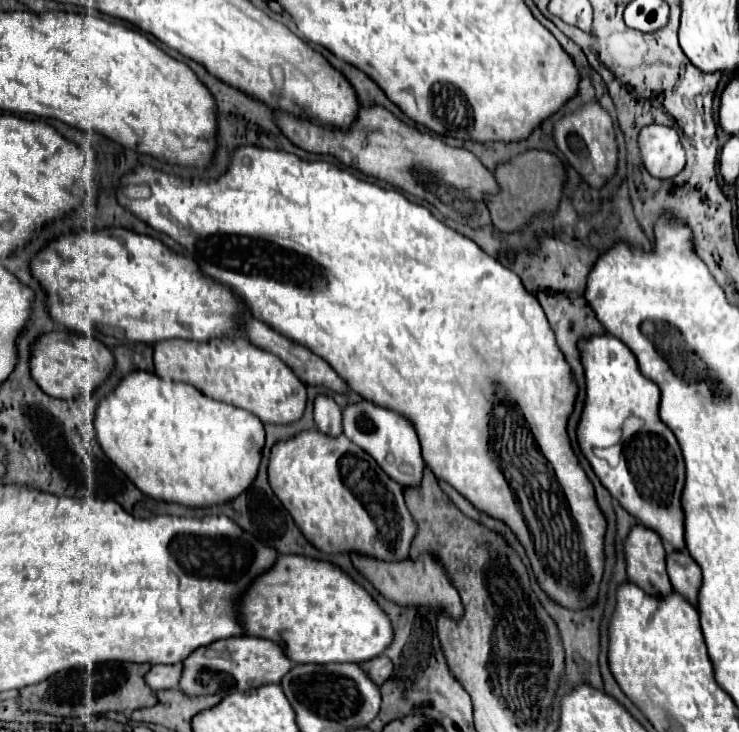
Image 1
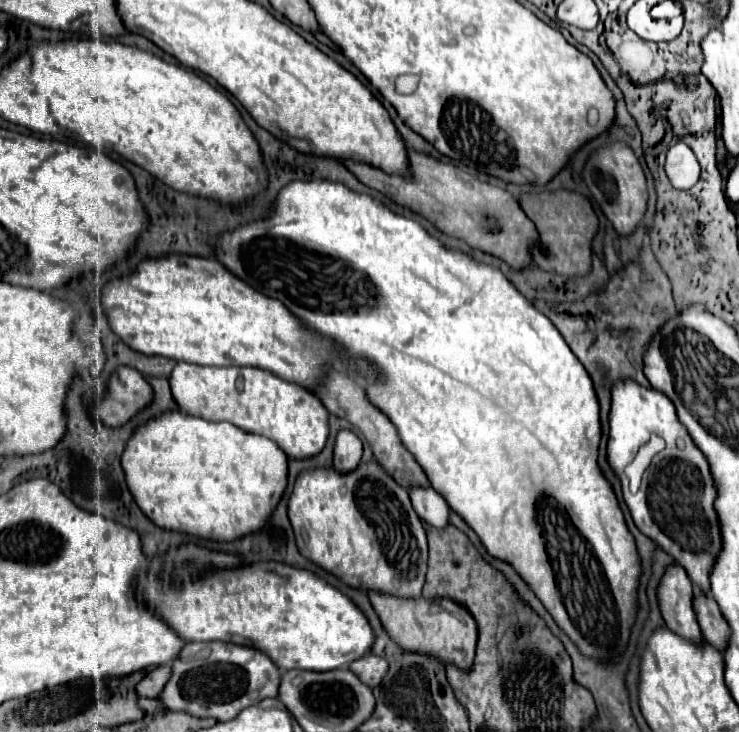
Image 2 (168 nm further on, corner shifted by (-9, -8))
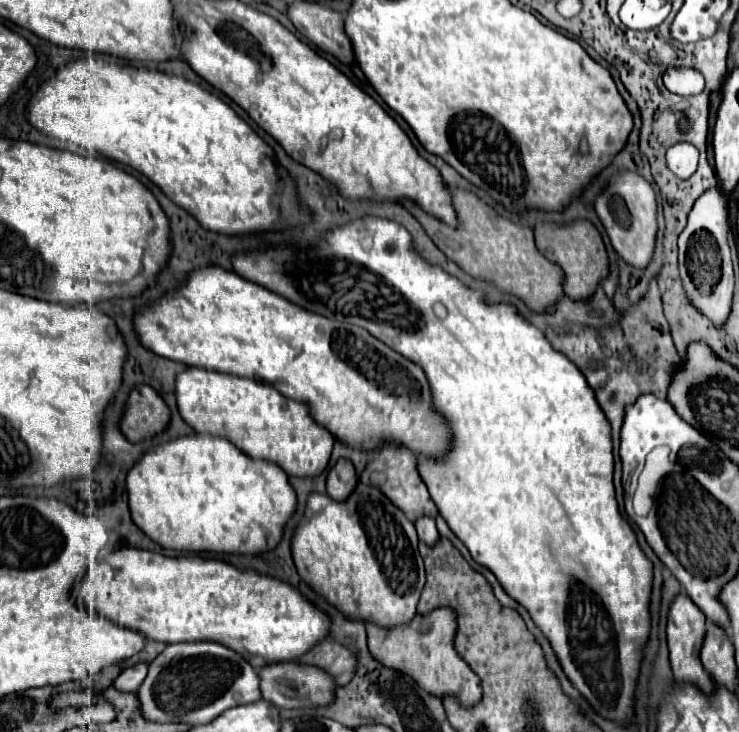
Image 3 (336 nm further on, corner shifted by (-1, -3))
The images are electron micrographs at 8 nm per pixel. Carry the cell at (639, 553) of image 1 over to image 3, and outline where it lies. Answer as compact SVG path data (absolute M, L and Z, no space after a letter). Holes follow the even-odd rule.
M679 593L671 605L669 605L669 615L667 615L667 643L669 643L669 653L671 653L671 669L677 681L691 681L697 683L705 693L711 691L711 679L707 671L701 665L699 651L705 635L705 615L699 611L699 607L685 595Z

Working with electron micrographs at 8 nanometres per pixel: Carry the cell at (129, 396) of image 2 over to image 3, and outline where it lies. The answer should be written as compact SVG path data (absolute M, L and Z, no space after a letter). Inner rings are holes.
M137 385L125 403L119 429L129 441L141 441L161 431L169 421L169 409L161 395L149 385Z

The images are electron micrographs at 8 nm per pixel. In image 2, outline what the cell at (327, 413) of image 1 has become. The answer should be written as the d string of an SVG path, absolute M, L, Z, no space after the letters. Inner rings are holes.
M339 432L337 444L335 444L335 458L333 458L333 468L339 474L347 474L357 468L363 456L363 446L361 440L353 432Z

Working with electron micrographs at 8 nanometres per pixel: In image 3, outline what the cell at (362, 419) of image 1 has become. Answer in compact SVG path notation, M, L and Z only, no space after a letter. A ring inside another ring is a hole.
M421 515L415 521L415 527L417 527L419 539L423 539L427 545L433 545L439 539L439 533L437 533L437 527L435 527L435 519L429 517L429 515Z

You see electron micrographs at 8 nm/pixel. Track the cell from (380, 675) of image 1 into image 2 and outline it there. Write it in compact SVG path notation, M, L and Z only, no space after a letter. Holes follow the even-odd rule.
M365 654L363 658L355 660L349 670L369 688L375 688L375 684L379 684L383 680L383 676L387 674L387 662L375 654Z

